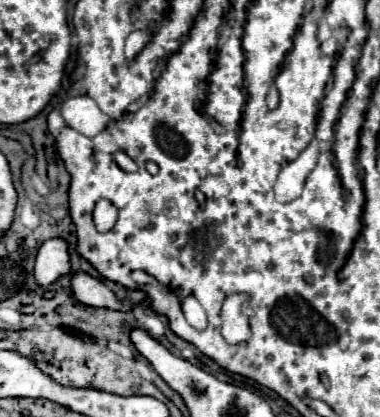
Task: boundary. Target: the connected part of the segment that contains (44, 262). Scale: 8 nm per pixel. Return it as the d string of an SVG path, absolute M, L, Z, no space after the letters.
M48 239L36 255L36 269L34 269L36 281L40 285L50 285L60 275L68 275L68 273L70 273L70 259L66 251L66 241Z

